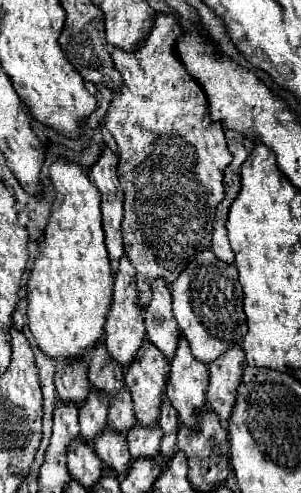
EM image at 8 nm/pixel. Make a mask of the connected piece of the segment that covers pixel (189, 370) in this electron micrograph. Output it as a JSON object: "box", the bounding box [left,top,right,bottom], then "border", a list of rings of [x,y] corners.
{"box":[166,336,208,424],"border":[[[180,336],[176,354],[170,364],[172,368],[166,382],[166,398],[170,398],[170,404],[174,404],[184,424],[196,424],[204,410],[208,366],[190,354],[184,336]]]}

